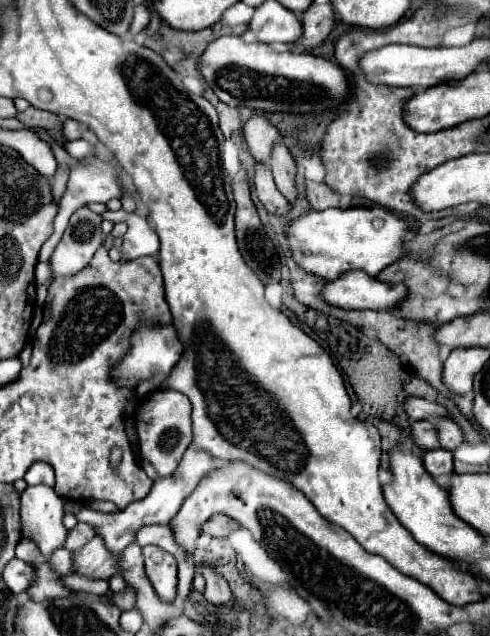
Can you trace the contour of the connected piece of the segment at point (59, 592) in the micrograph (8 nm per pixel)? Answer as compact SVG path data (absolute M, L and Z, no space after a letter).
M48 565L36 569L36 583L28 589L28 595L34 601L44 601L52 597L66 597L70 591L60 583L60 575L54 573Z

